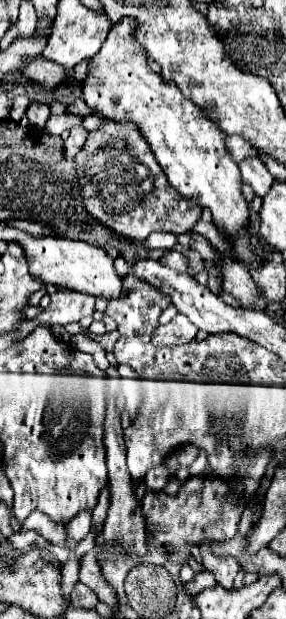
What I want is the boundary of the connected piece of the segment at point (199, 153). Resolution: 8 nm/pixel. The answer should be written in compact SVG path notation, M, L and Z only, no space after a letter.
M127 18L125 22L113 26L101 46L101 52L89 62L89 76L83 82L83 100L87 106L95 108L99 116L117 122L133 120L151 144L151 150L165 170L169 184L185 198L199 198L201 206L211 210L213 222L231 234L229 238L239 262L247 270L259 268L263 260L253 254L249 244L249 210L239 190L239 166L225 148L225 134L217 130L217 124L209 122L201 110L185 98L177 86L173 86L173 82L165 82L161 74L149 70L145 58L145 50L141 50L141 44L133 38L133 22Z

